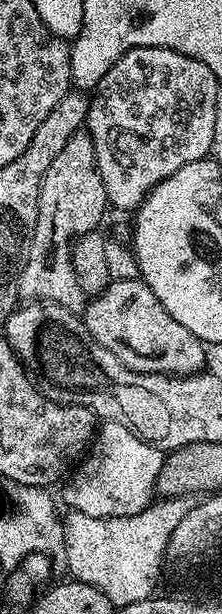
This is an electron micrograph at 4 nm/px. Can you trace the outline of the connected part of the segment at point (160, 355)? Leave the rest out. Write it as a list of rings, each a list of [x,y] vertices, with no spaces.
[[[140,278],[110,279],[106,288],[86,303],[83,319],[95,342],[111,349],[116,349],[117,344],[121,344],[121,361],[137,372],[195,376],[206,367],[206,345],[195,338],[187,326],[179,326],[179,322],[175,322],[175,318],[163,310],[163,302],[151,294],[151,286],[147,286]]]

